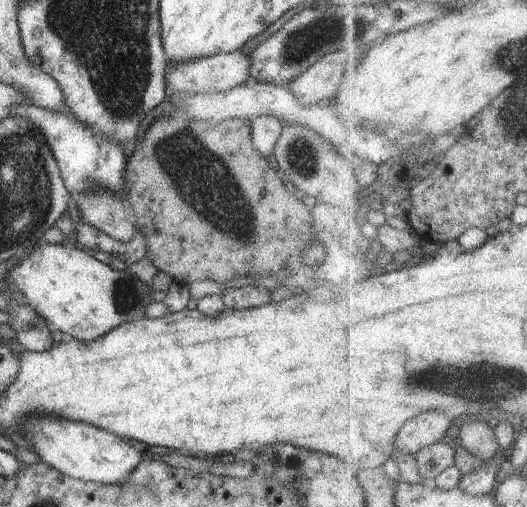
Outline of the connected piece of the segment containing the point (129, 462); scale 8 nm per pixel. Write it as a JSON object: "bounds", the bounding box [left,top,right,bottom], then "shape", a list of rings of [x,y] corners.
{"bounds":[20,418,144,486],"shape":[[[36,418],[31,419],[27,423],[27,428],[20,434],[32,444],[35,452],[40,456],[41,462],[44,462],[47,466],[62,472],[65,476],[82,481],[93,481],[98,485],[116,486],[124,484],[130,478],[130,474],[134,472],[134,468],[144,459],[142,453],[136,451],[125,439],[85,423],[63,419]]]}

